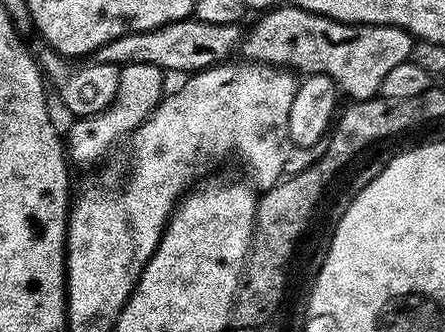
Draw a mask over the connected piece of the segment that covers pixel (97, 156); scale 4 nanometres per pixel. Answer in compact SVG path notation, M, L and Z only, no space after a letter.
M132 63L123 65L118 70L118 86L116 99L112 104L91 117L77 118L70 129L68 137L68 157L75 166L94 165L102 161L114 148L118 141L125 142L146 121L147 115L154 110L164 96L162 89L164 70L152 63Z

